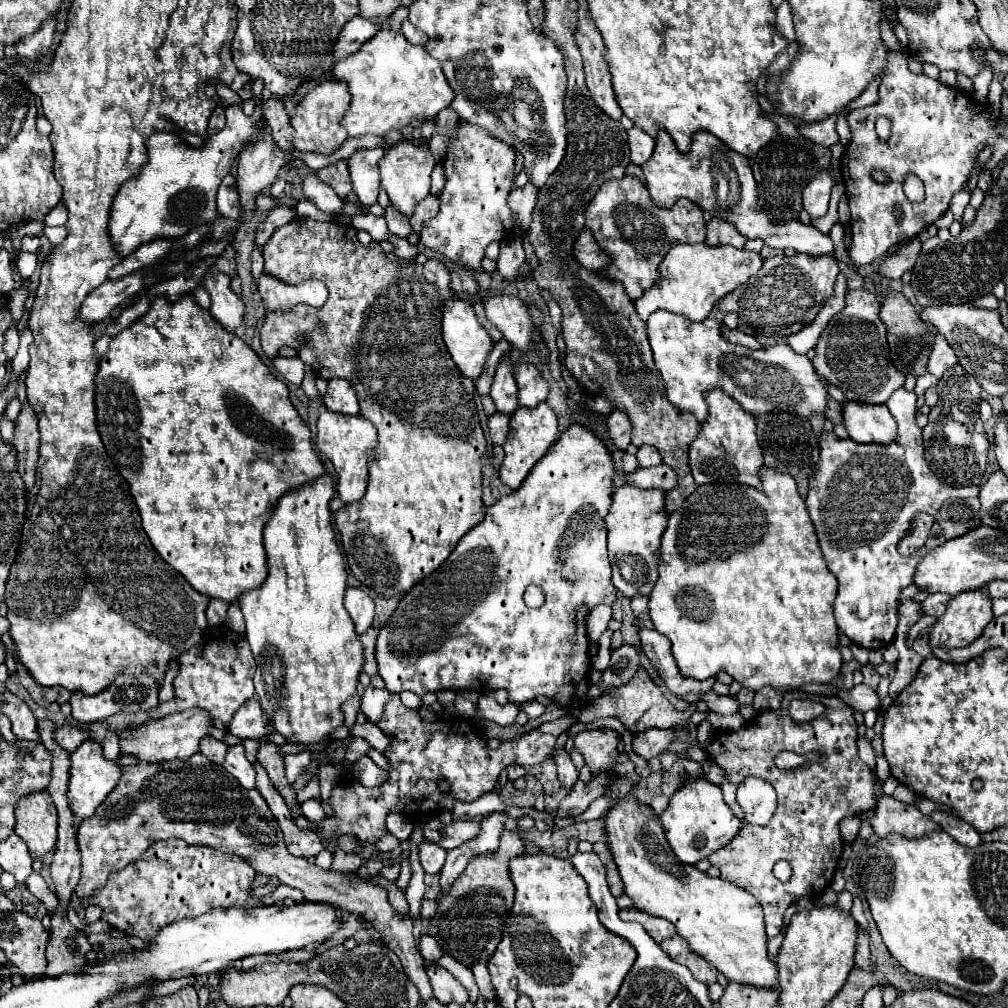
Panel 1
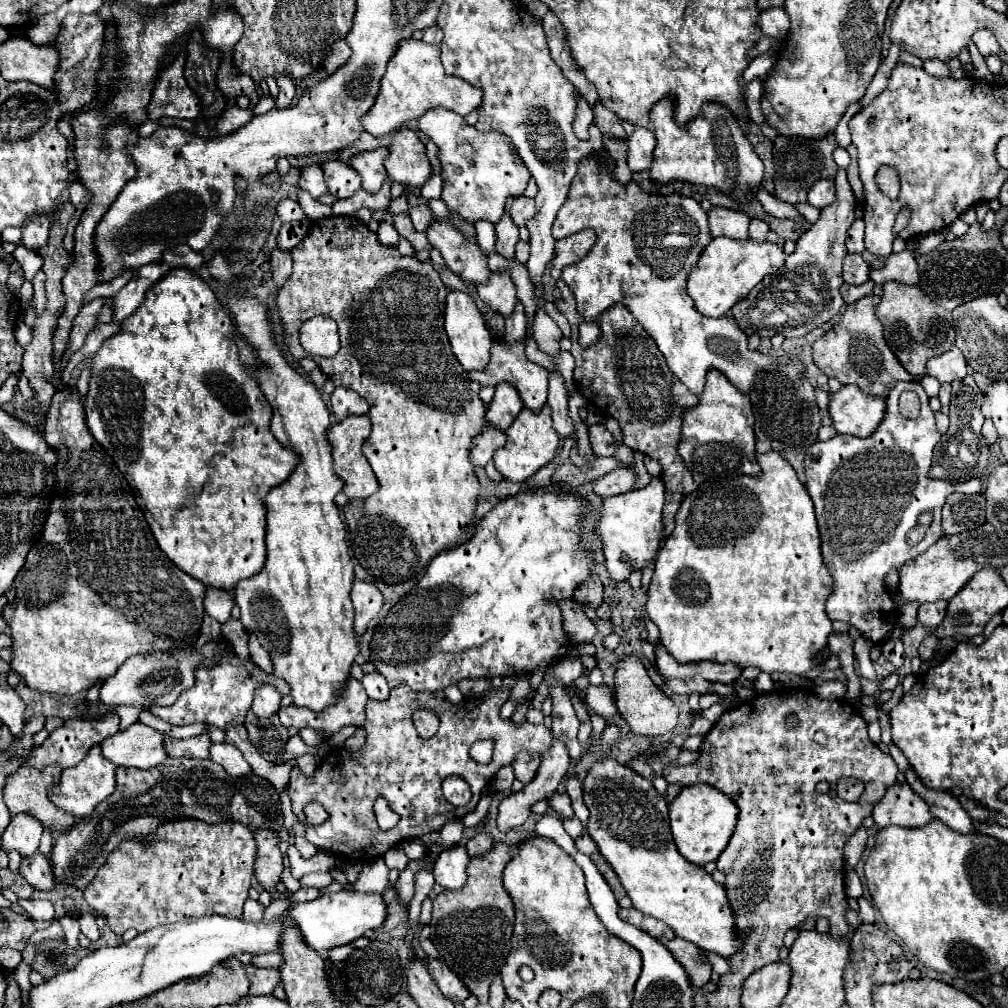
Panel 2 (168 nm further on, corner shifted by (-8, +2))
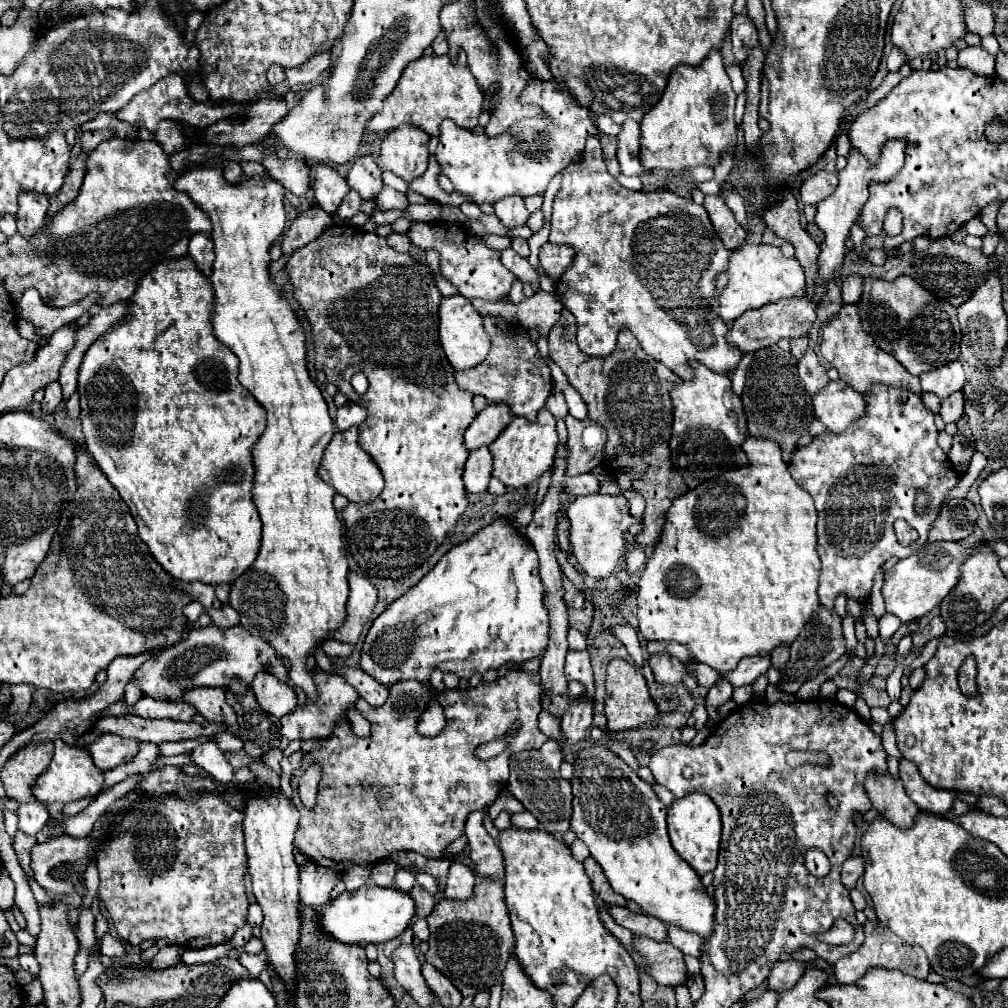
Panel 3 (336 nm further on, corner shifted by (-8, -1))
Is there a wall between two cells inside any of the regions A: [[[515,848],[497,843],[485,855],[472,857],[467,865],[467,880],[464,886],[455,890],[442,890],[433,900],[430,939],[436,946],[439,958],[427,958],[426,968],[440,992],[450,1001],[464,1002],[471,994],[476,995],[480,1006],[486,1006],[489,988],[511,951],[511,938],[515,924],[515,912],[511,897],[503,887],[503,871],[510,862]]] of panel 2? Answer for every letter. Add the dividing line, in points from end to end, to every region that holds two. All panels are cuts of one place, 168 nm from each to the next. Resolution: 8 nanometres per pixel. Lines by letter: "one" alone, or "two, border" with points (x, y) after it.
A: two, border (439, 957), (456, 975), (471, 993)

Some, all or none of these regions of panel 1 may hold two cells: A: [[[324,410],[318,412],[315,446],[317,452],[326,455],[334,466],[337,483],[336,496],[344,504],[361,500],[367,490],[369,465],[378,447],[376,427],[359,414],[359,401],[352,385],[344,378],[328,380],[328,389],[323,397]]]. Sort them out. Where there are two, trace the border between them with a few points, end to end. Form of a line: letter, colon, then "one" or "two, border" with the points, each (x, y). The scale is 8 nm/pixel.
A: two, border (324, 409), (344, 412), (346, 414), (358, 414)

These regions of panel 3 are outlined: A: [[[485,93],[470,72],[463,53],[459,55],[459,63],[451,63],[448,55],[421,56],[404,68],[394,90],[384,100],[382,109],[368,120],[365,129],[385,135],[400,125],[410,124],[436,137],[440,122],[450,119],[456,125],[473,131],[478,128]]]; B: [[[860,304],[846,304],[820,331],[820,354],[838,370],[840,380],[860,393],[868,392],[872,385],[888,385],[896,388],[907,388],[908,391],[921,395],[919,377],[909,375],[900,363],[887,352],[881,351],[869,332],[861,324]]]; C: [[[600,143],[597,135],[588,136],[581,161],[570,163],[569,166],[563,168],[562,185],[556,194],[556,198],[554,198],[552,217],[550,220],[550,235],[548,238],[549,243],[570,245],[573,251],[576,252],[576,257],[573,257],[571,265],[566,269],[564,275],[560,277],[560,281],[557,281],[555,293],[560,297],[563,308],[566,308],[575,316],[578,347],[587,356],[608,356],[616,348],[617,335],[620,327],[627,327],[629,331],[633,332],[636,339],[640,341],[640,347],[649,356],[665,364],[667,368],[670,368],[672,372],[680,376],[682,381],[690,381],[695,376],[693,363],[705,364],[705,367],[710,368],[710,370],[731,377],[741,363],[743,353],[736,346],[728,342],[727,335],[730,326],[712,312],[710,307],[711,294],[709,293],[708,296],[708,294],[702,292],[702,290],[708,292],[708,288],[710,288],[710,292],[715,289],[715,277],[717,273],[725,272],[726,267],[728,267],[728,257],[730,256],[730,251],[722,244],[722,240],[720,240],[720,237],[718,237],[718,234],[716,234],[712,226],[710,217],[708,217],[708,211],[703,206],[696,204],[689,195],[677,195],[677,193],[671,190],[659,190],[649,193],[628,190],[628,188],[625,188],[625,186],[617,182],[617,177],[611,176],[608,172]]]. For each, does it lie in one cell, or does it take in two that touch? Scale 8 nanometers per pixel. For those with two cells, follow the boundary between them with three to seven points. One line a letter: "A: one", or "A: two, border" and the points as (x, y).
A: one
B: one
C: one

